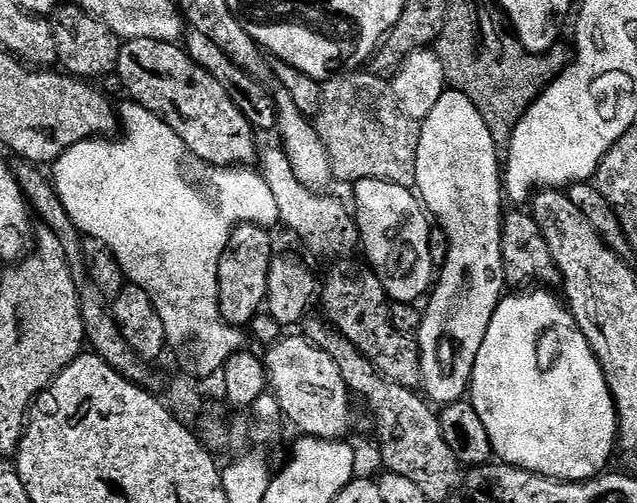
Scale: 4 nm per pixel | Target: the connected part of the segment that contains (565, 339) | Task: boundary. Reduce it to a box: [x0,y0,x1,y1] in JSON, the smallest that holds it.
[468,289,619,483]

